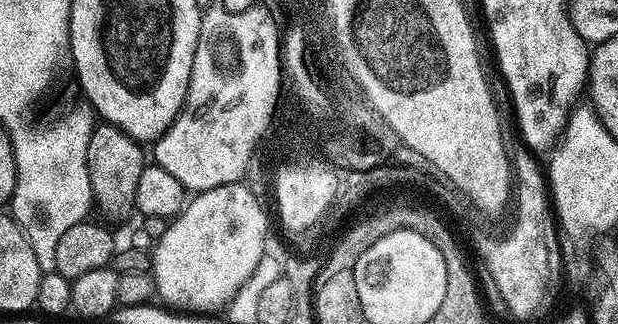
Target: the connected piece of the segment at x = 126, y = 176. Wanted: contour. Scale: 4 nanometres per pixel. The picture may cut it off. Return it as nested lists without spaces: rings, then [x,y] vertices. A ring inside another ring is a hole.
[[[99,123],[88,142],[88,178],[94,195],[93,207],[98,208],[110,220],[126,220],[135,215],[136,186],[140,174],[146,167],[147,157],[142,157],[143,145],[128,134],[124,134],[115,124]]]

